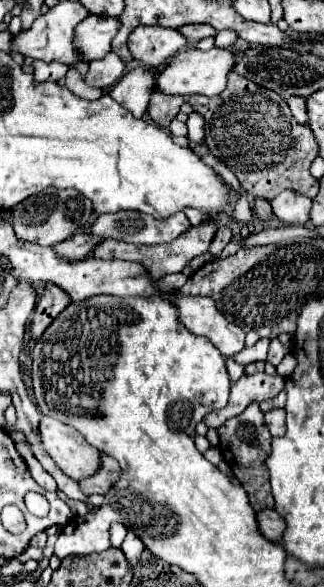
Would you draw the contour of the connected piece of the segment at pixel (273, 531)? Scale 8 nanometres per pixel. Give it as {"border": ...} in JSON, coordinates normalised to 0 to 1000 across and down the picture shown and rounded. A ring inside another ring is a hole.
{"border":[[[843,867],[799,871],[799,874],[793,874],[793,884],[799,884],[806,908],[812,908],[824,918],[861,925],[867,911],[873,911],[873,905],[880,905],[880,884],[861,881],[861,874],[849,874]]]}

